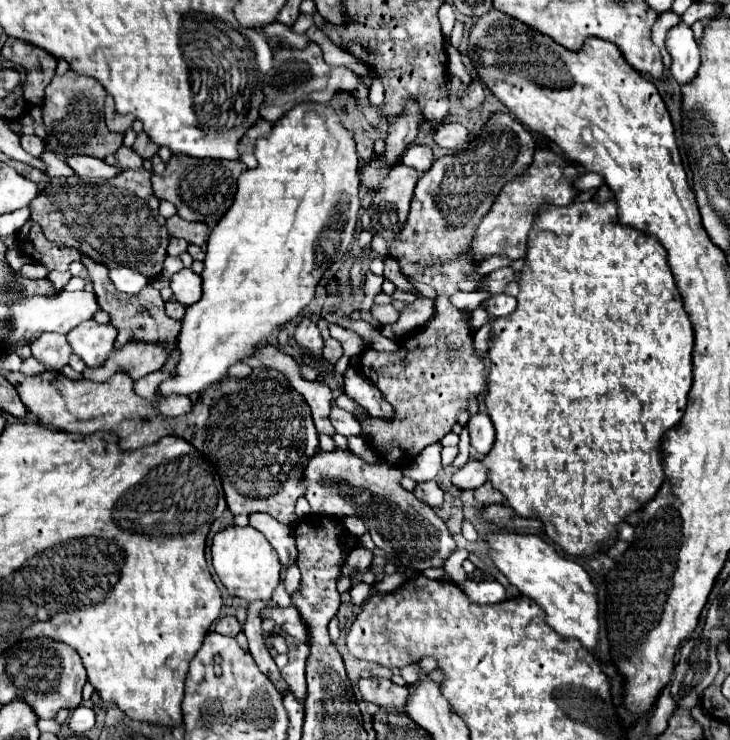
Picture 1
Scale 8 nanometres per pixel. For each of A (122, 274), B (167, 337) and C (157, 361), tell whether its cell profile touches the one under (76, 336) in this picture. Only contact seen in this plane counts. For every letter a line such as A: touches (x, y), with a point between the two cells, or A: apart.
A: apart
B: touches (116, 333)
C: touches (103, 363)

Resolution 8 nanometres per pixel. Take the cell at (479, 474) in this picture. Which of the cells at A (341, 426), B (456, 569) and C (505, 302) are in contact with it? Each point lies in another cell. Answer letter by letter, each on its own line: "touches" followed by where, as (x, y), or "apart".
A: apart
B: apart
C: apart

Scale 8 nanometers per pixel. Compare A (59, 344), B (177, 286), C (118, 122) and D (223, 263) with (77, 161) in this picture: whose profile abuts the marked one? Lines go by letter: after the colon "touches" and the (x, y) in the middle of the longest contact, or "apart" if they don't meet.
A: apart
B: apart
C: apart
D: apart

